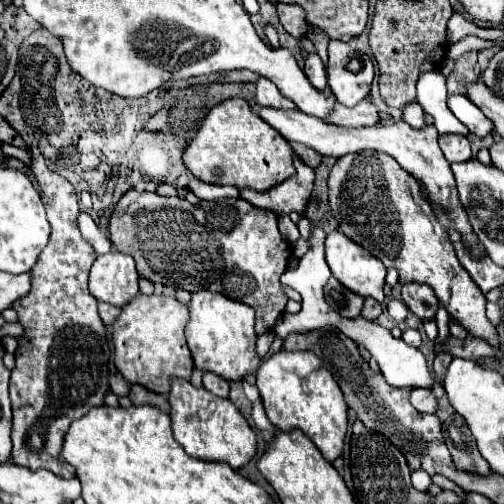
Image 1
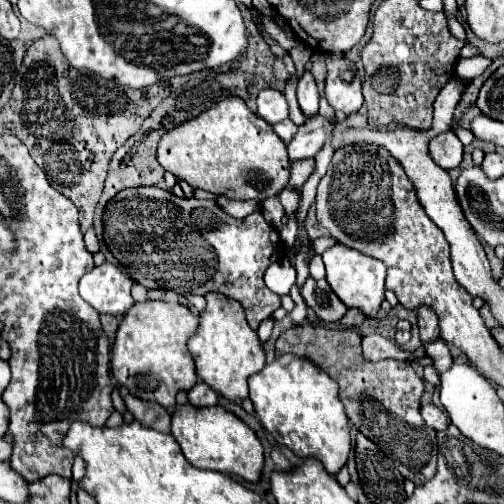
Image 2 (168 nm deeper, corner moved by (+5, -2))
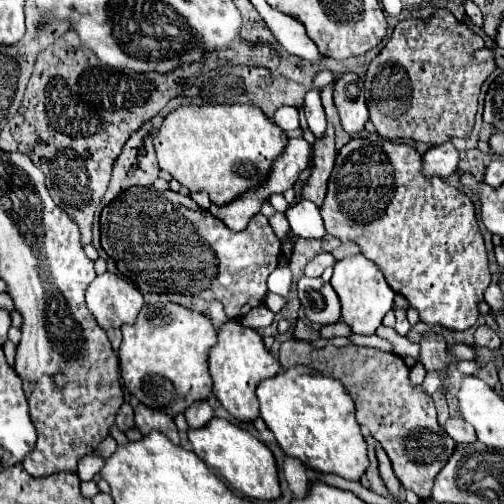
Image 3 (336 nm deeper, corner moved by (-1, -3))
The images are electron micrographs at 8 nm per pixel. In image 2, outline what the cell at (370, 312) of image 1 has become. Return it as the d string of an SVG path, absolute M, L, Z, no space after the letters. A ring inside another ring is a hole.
M348 309L346 315L340 319L340 325L346 327L346 329L352 329L352 327L360 327L364 323L364 315L358 311L358 309Z

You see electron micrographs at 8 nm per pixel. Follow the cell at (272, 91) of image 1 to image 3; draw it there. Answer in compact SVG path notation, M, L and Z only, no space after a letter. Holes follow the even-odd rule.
M280 106L272 120L282 128L282 130L294 130L298 128L298 110L294 106Z

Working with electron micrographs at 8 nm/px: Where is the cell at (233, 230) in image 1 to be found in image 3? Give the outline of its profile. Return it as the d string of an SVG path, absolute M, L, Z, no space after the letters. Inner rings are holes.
M134 186L134 188L128 188L126 192L122 192L118 198L114 198L104 210L102 210L102 216L100 216L100 226L102 226L102 248L106 250L106 254L110 258L114 258L118 270L128 278L132 280L142 292L158 292L158 294L164 294L164 292L172 292L172 294L184 294L184 296L200 296L204 300L220 300L224 304L224 312L228 318L234 318L234 320L242 320L252 308L256 306L262 306L266 302L266 296L268 296L268 286L266 286L266 278L268 274L278 266L278 260L280 260L280 252L282 252L282 244L280 240L276 238L276 234L272 232L272 226L268 224L268 220L262 216L262 214L256 214L248 226L242 230L242 232L234 232L230 230L226 224L222 224L222 220L214 218L208 210L202 210L198 208L198 204L190 198L190 196L184 196L184 194L178 194L178 192L172 192L172 190L156 190L156 188L142 188L142 186Z

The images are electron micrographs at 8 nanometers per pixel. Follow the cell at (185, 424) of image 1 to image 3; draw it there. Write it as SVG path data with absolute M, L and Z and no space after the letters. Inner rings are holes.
M212 418L202 428L190 428L188 442L192 444L192 450L200 460L204 460L218 474L222 474L224 480L234 490L242 492L244 496L258 498L258 500L274 500L280 496L276 460L274 460L270 448L264 442L256 440L248 430L228 422L224 418Z

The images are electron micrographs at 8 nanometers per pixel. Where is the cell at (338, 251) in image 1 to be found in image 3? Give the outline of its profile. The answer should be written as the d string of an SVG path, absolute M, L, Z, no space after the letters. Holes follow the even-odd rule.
M362 254L338 260L334 264L330 284L342 302L342 320L346 320L354 334L374 334L376 328L382 324L382 318L394 304L394 290L388 286L384 272Z

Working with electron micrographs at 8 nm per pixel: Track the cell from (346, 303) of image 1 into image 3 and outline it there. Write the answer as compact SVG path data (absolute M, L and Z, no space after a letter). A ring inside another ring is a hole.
M302 276L298 280L298 296L310 322L334 324L340 320L340 300L328 282L318 290L318 278Z

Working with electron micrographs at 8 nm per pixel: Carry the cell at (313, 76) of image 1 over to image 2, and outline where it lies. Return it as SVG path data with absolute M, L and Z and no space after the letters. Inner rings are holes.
M306 71L304 77L298 81L296 95L298 95L298 105L306 117L312 117L318 113L318 89L310 71Z

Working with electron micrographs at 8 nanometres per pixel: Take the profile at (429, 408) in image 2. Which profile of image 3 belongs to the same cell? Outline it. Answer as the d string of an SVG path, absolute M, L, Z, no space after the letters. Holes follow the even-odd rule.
M448 418L446 424L444 424L444 430L446 434L450 434L456 442L474 442L476 436L474 436L474 428L470 428L470 424L466 424L462 418Z

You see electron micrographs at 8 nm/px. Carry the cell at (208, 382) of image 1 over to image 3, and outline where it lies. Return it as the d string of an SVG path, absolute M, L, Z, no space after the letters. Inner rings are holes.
M196 400L184 414L190 428L200 428L210 422L210 418L214 416L214 408L210 406L208 400Z

